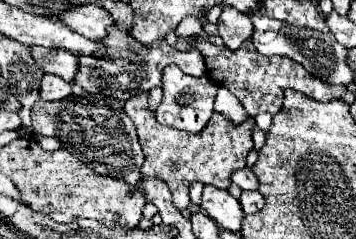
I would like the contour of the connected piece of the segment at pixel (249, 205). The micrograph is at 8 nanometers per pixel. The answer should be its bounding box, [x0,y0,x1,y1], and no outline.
[239,191,265,215]

